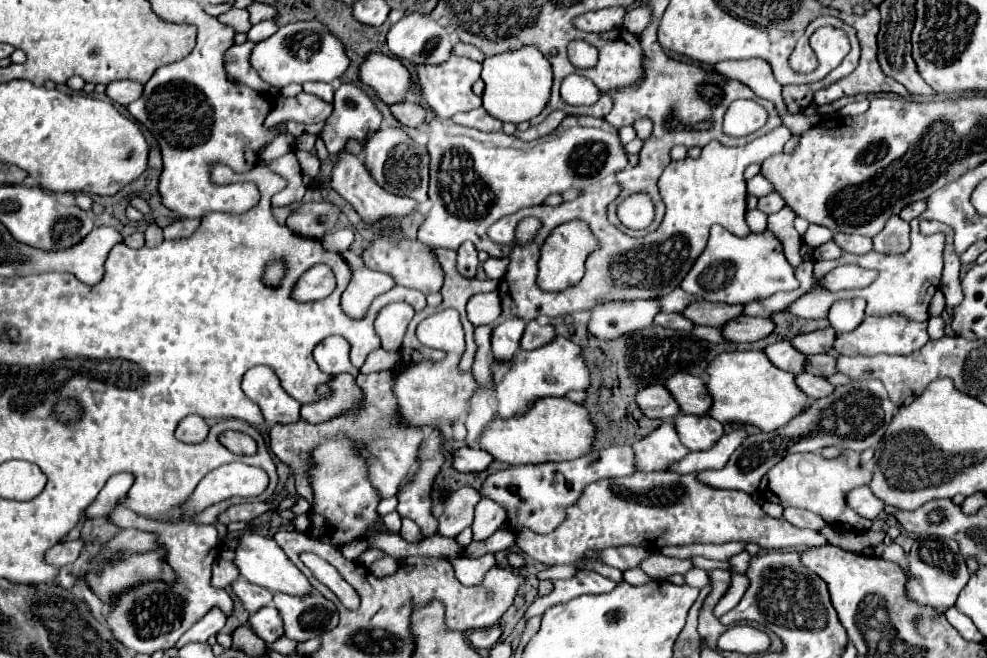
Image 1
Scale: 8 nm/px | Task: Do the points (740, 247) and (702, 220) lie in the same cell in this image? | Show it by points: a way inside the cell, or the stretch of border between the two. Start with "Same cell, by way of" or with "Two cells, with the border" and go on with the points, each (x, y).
Two cells, with the border (686, 276), (700, 257), (700, 254), (704, 253), (713, 225), (720, 224), (720, 226), (729, 230), (732, 234), (741, 237), (750, 234), (751, 231)

